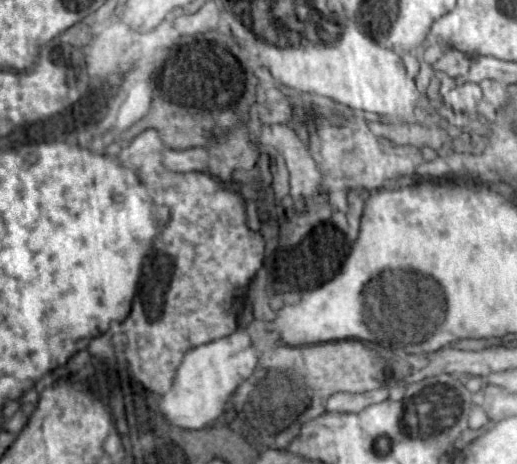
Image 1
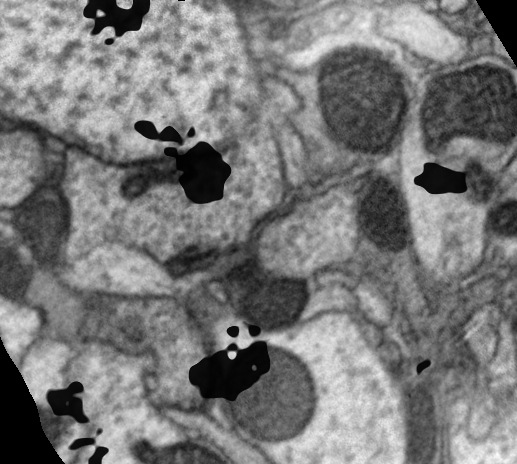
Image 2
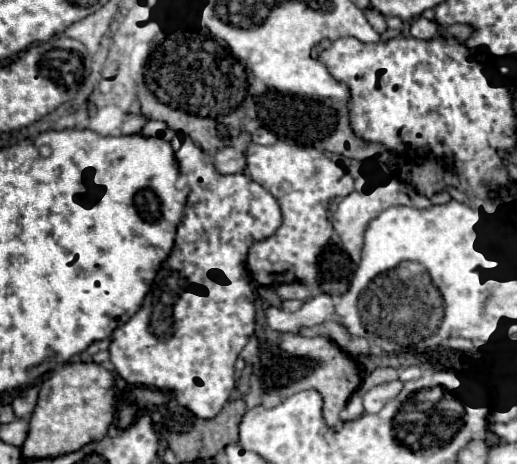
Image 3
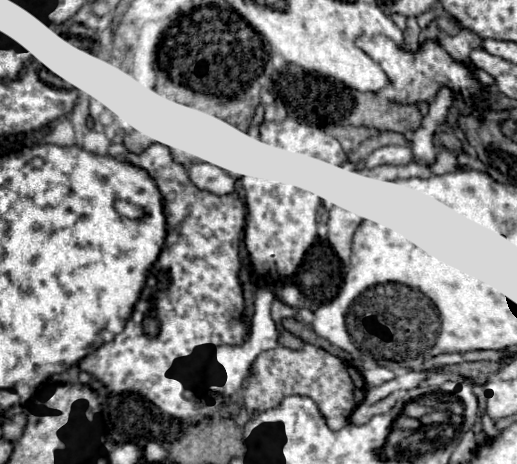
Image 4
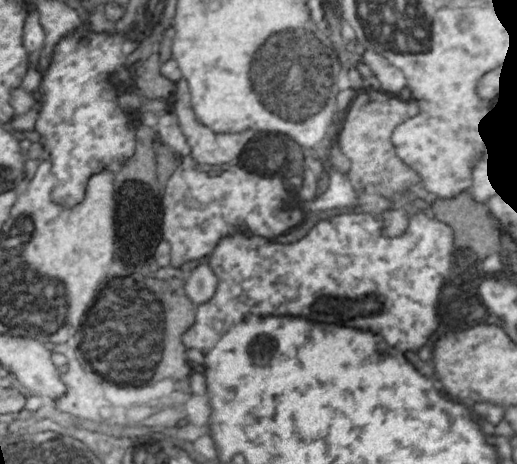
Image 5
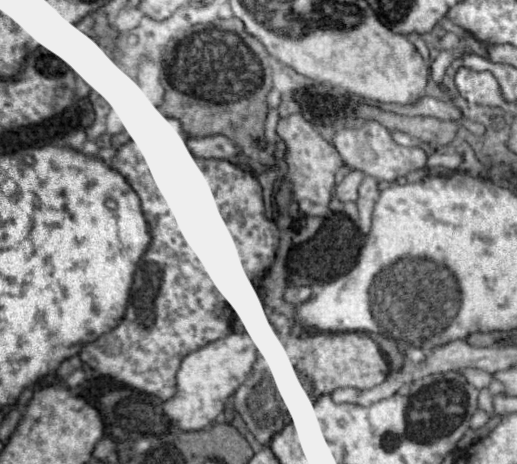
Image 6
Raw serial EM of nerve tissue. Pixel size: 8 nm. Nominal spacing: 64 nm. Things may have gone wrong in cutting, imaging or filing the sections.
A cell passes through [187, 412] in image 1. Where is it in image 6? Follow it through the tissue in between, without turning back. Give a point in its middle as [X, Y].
[209, 376]

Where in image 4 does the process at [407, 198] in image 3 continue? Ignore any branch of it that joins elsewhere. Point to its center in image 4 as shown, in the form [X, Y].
[343, 220]

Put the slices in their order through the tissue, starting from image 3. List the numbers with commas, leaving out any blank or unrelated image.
3, 5, 4, 2, 6, 1

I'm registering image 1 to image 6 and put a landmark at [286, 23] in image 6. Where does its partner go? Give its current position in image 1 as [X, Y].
[272, 32]

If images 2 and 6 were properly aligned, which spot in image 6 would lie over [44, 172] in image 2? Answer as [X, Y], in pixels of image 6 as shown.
[87, 390]

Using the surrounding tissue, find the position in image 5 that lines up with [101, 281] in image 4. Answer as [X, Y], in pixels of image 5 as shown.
[334, 367]

